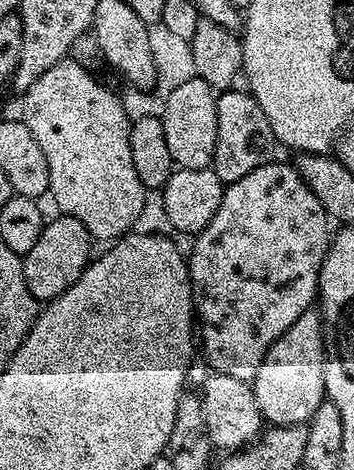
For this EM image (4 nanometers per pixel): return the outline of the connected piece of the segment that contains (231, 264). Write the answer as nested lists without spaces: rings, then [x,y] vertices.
[[[275,161],[260,165],[260,169],[252,169],[252,173],[248,173],[248,177],[240,177],[240,181],[229,184],[223,190],[220,209],[216,209],[216,217],[212,217],[212,221],[208,221],[206,228],[193,240],[194,248],[188,251],[196,323],[200,328],[200,355],[206,360],[211,372],[224,373],[227,377],[236,377],[240,381],[253,384],[268,349],[293,325],[296,317],[300,317],[315,306],[318,293],[318,274],[322,268],[326,251],[330,248],[332,238],[330,227],[332,228],[332,223],[324,205],[320,205],[320,201],[316,201],[316,193],[312,193],[312,189],[308,189],[308,185],[304,185],[304,181],[298,176],[298,170],[289,162]]]

